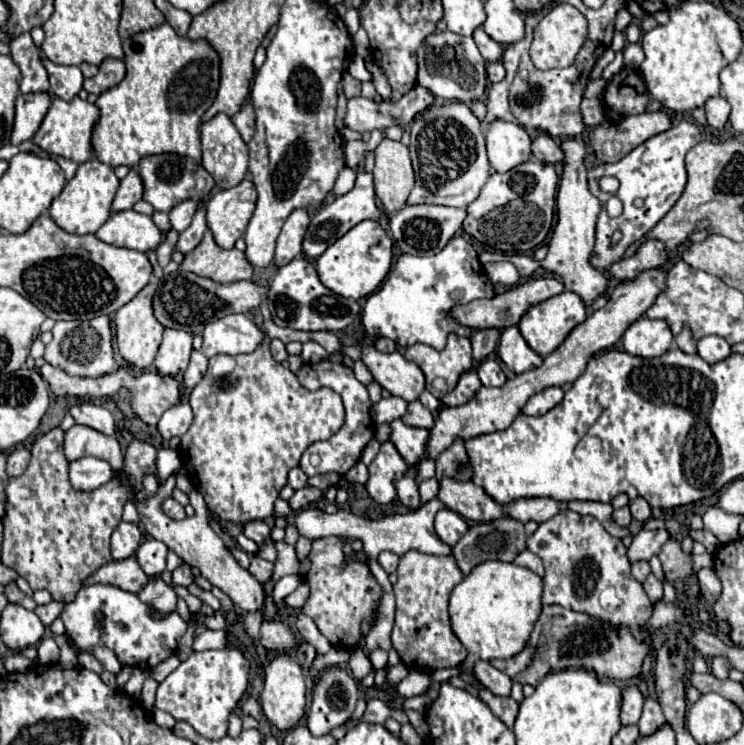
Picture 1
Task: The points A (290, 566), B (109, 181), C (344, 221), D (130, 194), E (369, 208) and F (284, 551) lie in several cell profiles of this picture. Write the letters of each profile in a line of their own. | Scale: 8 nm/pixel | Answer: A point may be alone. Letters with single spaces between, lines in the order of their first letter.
A F
B
C E
D

